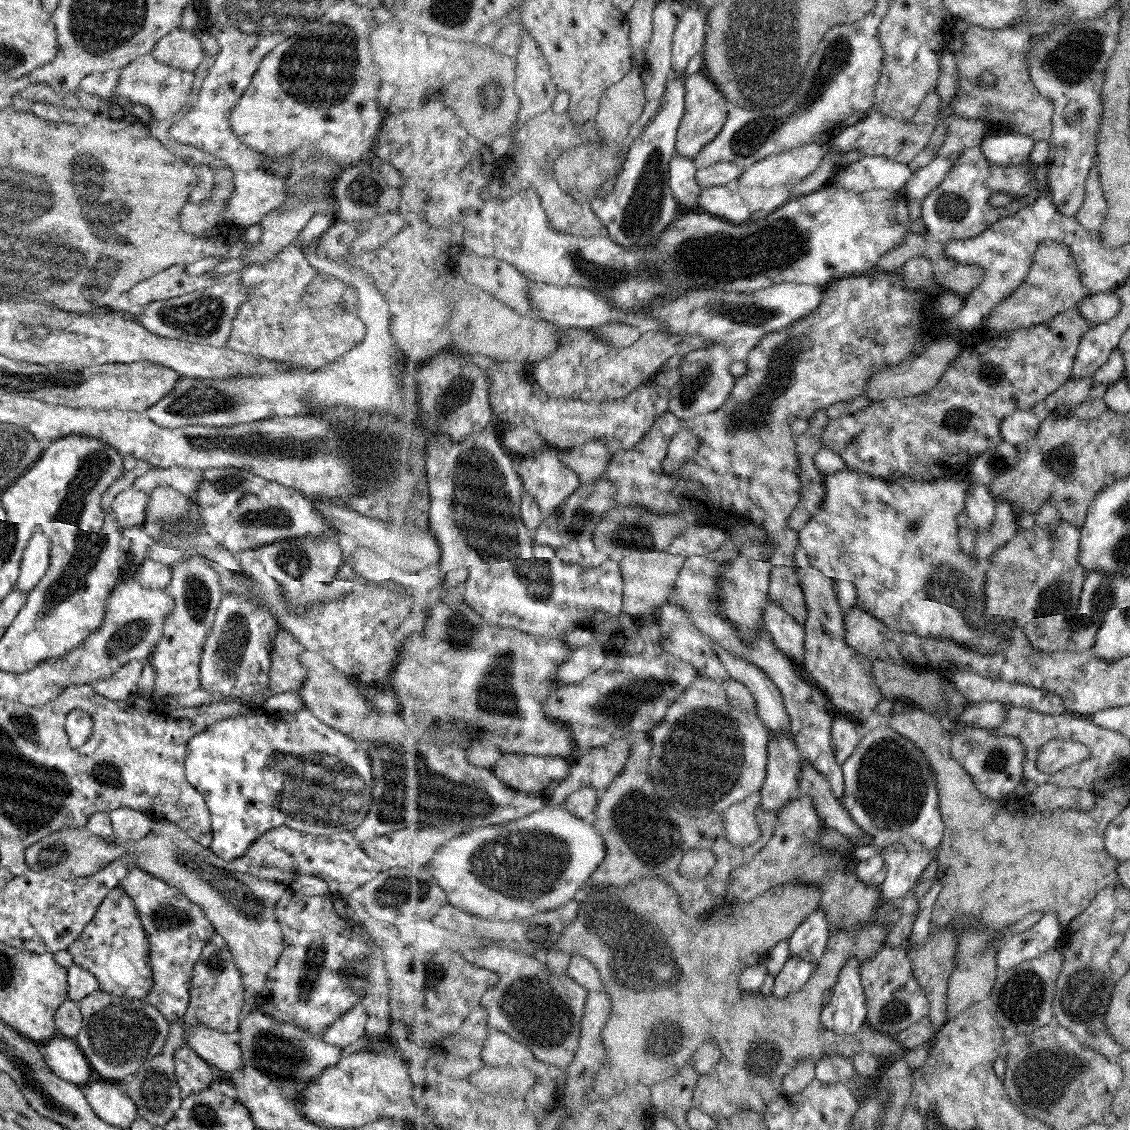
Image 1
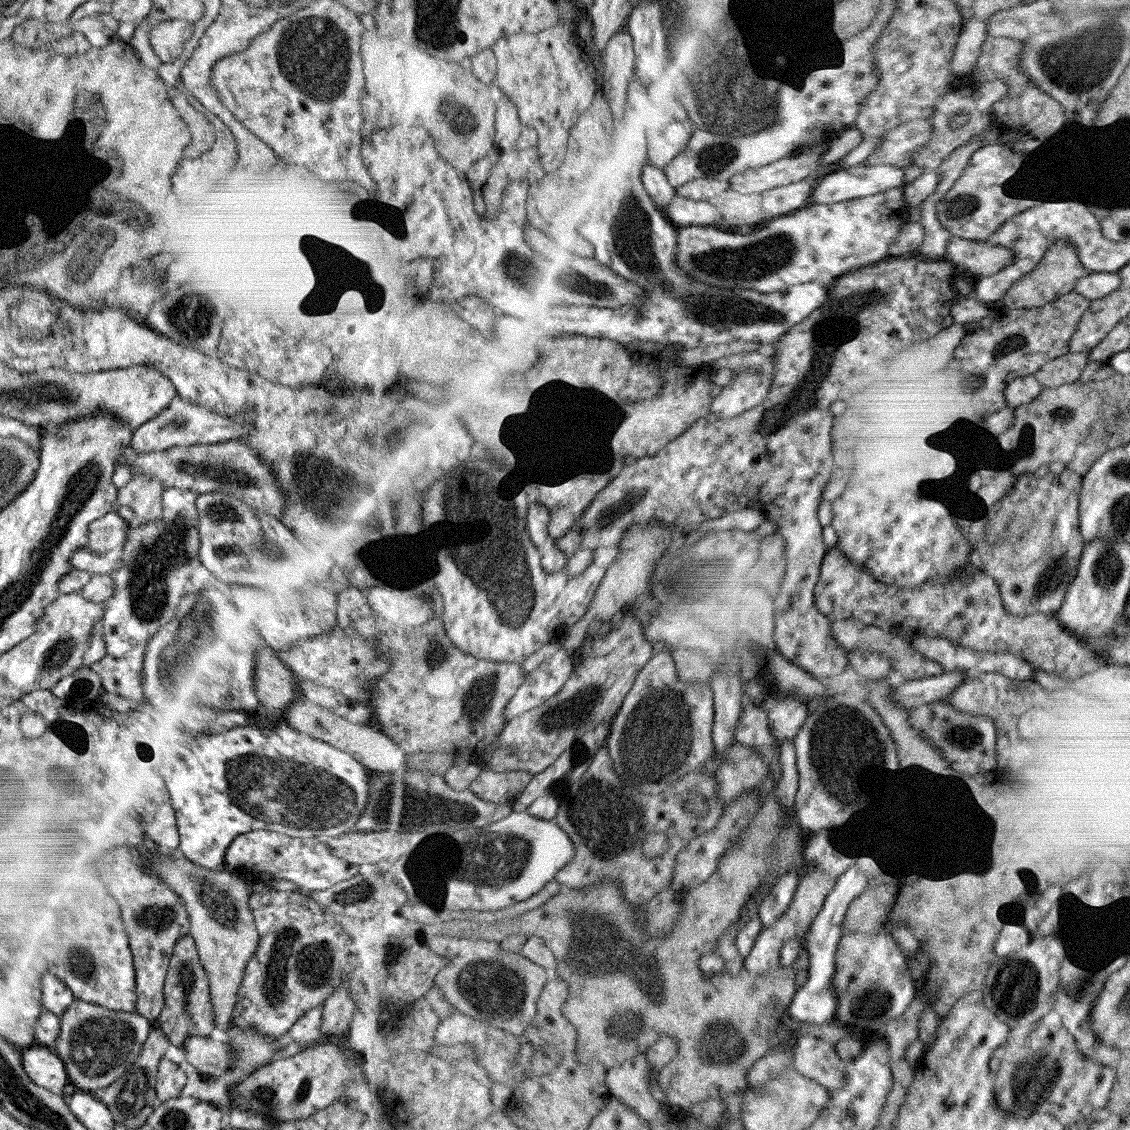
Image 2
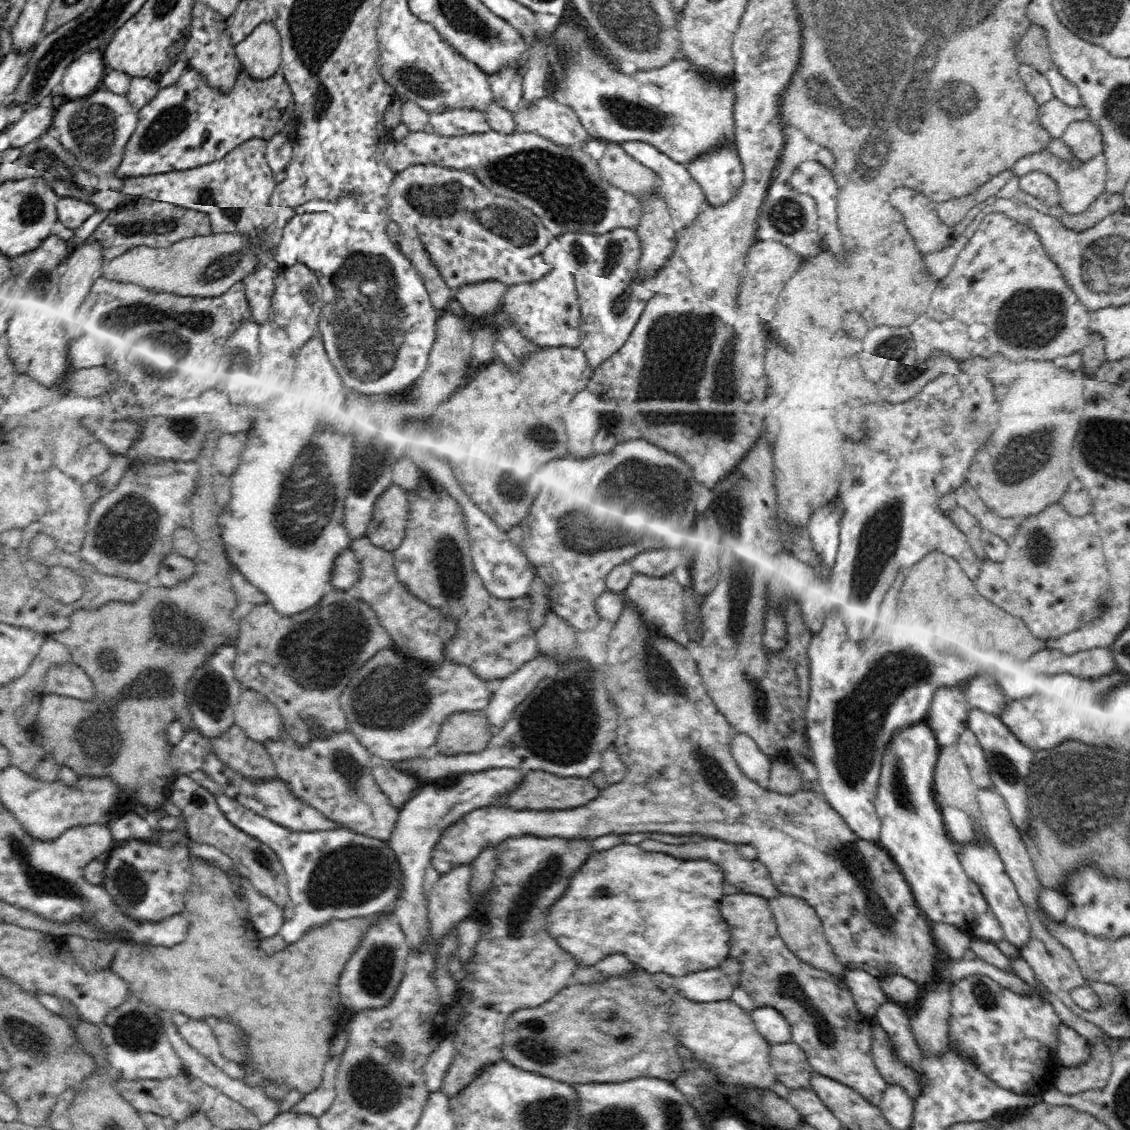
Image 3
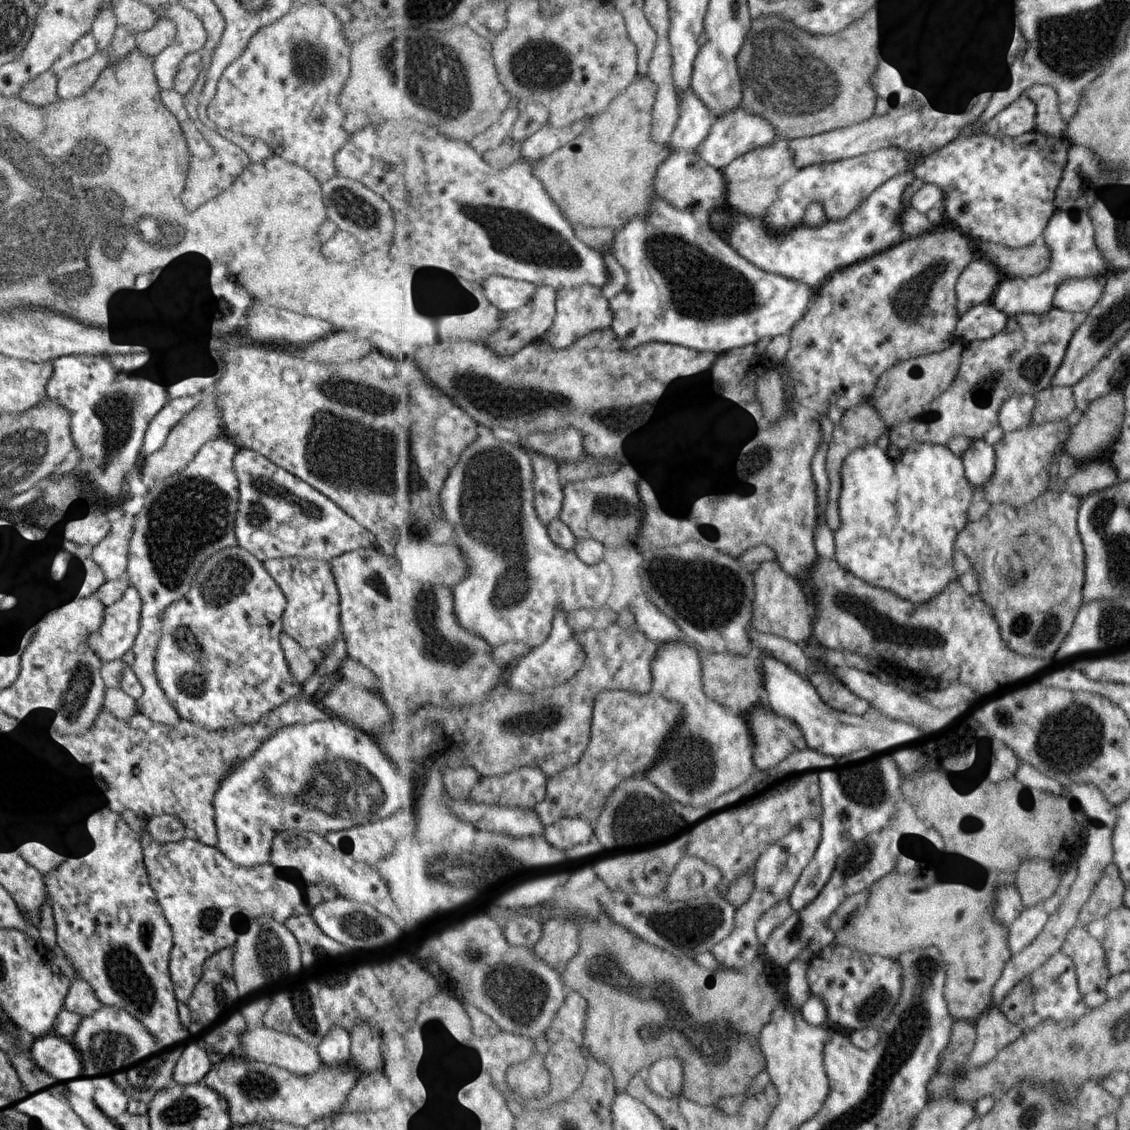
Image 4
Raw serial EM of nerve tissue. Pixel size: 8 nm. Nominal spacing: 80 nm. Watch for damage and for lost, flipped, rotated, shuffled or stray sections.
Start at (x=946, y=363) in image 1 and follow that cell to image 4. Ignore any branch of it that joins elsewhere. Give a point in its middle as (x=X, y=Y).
(x=913, y=387)

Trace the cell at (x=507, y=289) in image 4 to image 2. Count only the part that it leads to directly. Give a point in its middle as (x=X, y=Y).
(x=633, y=237)

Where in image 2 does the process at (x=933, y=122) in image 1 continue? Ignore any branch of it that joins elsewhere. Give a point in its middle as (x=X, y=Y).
(x=910, y=138)

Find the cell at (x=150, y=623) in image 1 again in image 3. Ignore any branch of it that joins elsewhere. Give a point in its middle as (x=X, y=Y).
(x=411, y=56)

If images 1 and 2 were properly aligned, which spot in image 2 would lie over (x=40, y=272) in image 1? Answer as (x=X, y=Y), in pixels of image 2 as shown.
(x=36, y=244)

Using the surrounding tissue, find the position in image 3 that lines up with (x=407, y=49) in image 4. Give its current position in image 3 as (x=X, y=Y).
(x=1063, y=421)

